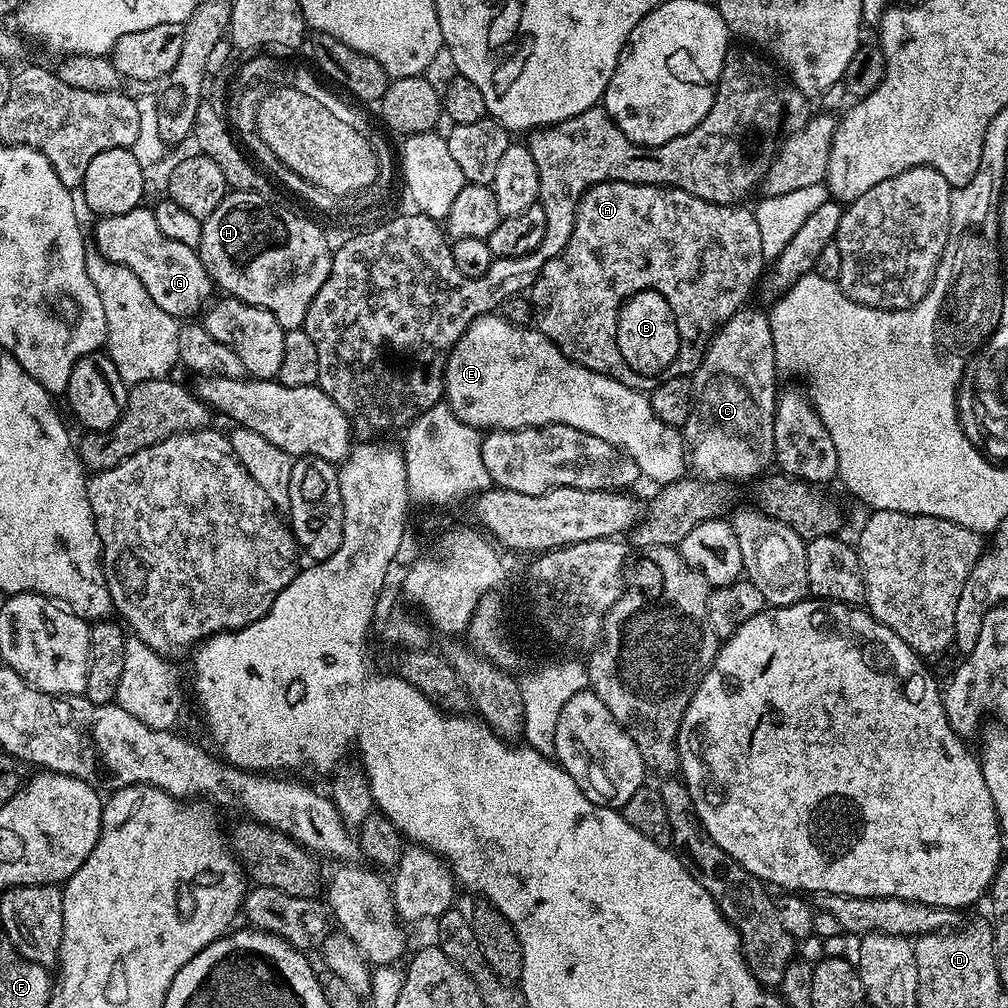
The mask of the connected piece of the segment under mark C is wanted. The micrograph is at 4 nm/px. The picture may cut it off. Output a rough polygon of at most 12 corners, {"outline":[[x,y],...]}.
{"outline":[[768,312],[716,329],[682,426],[701,480],[773,463]]}

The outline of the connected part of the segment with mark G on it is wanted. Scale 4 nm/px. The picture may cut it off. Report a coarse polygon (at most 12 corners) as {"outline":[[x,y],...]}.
{"outline":[[151,207],[96,223],[94,246],[132,270],[172,318],[214,285],[199,253],[167,239]]}

